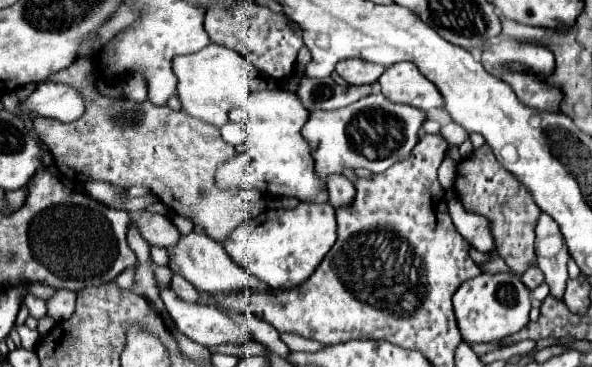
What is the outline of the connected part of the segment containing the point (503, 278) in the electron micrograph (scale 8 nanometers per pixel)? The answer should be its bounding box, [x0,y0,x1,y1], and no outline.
[453,274,531,342]

